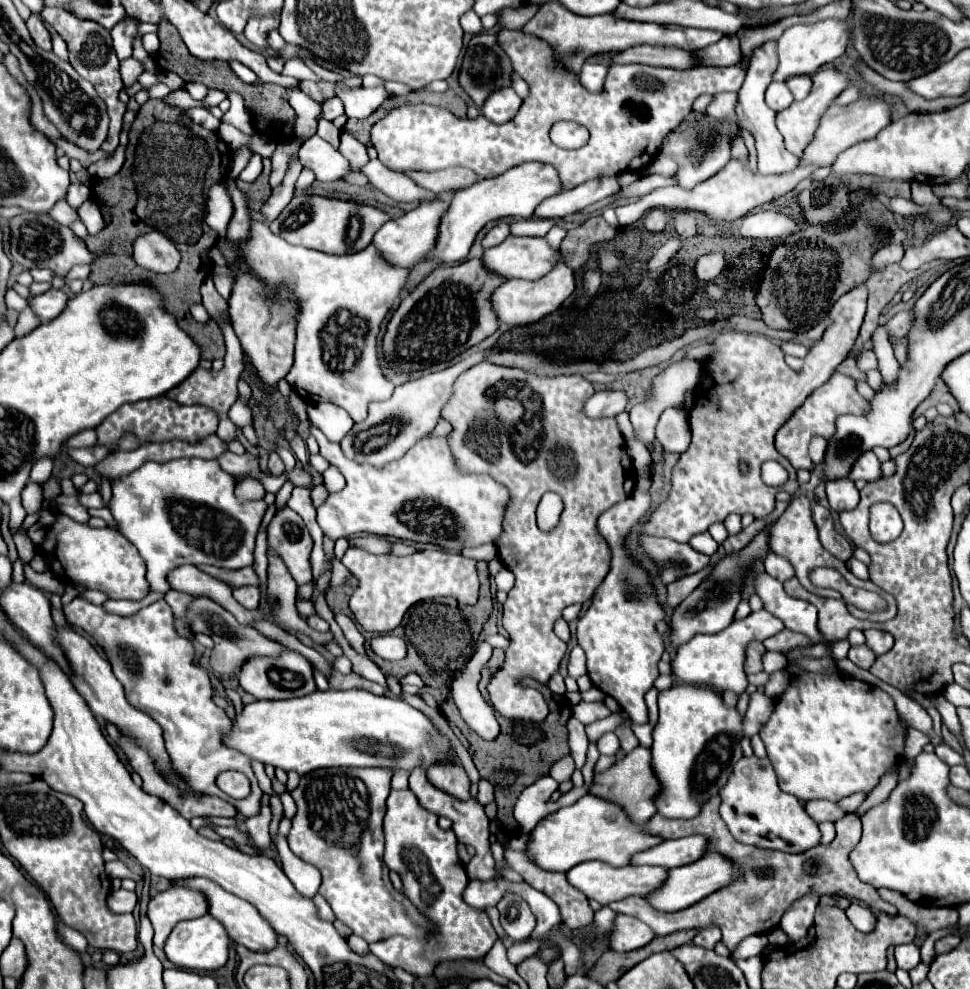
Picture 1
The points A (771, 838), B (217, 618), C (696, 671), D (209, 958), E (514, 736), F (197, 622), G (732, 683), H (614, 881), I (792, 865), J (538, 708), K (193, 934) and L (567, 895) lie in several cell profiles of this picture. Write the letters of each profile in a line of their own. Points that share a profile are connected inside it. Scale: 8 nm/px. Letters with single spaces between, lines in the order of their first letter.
A
B F
C G
D K
E
H
I
J
L

